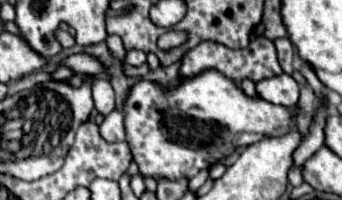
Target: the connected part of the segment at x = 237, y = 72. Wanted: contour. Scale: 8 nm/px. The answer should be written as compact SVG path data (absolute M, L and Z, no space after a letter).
M253 38L251 44L243 50L231 50L223 44L215 44L215 42L201 42L199 46L195 46L193 50L187 52L187 56L181 62L177 80L187 80L187 78L195 78L205 70L217 70L221 74L225 74L227 78L231 78L233 82L243 82L245 78L253 80L253 82L261 82L265 78L271 76L281 76L283 70L277 62L277 50L273 40L269 38Z

